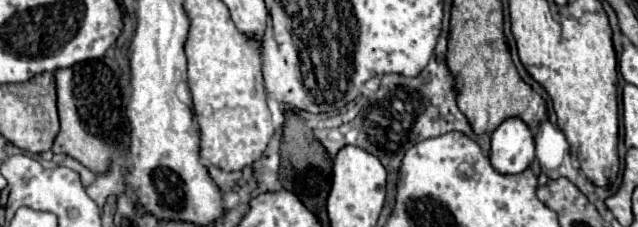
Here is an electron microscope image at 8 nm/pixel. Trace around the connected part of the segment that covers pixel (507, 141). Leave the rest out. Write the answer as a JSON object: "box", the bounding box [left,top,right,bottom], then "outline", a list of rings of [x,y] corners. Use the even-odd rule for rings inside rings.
{"box":[490,118,534,174],"outline":[[[520,118],[502,122],[492,134],[490,162],[500,174],[522,174],[534,160],[534,140]]]}

